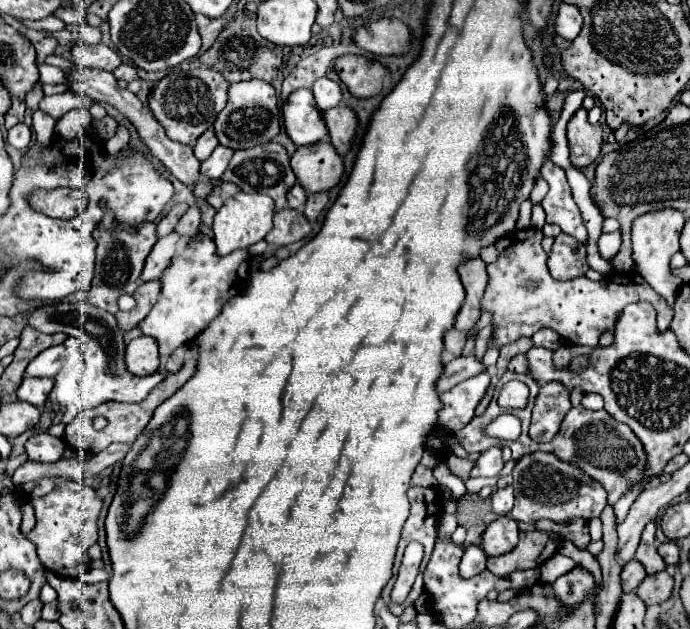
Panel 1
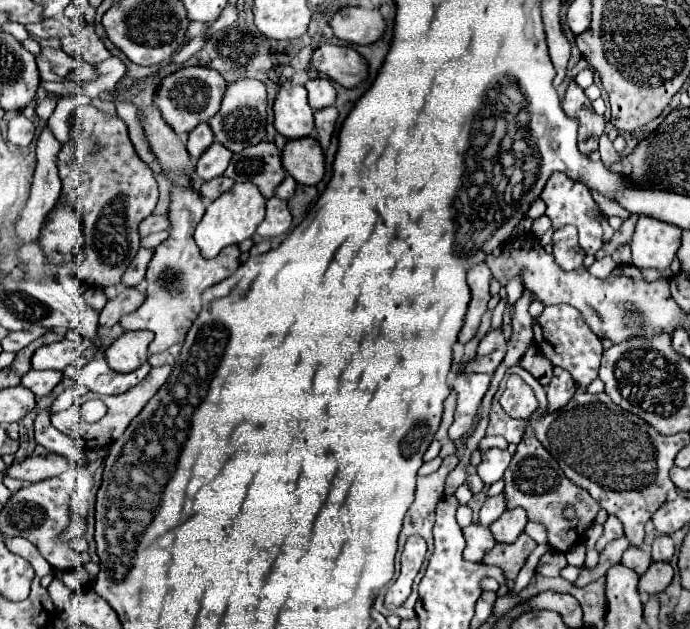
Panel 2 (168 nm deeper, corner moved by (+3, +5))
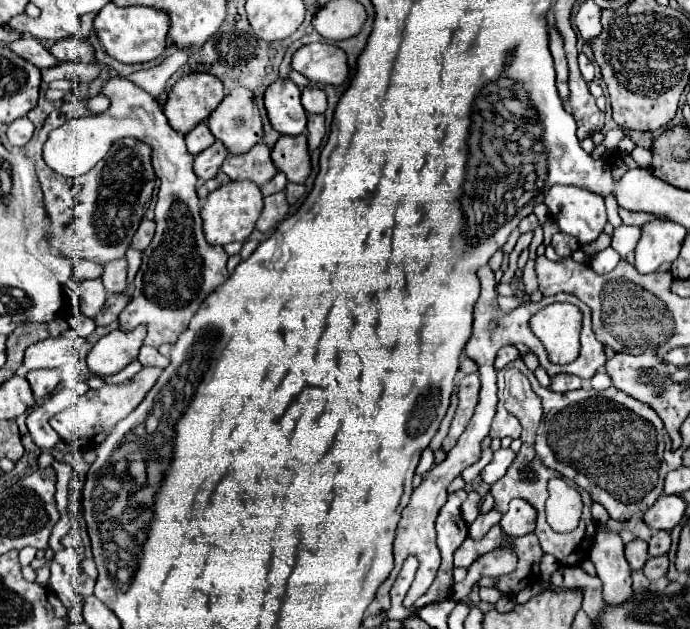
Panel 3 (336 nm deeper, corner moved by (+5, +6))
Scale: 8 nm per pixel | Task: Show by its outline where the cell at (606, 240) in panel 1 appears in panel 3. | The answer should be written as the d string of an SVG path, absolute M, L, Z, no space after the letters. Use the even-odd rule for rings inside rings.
M553 185L545 193L545 205L559 231L575 235L581 245L593 243L607 223L603 197L573 185Z

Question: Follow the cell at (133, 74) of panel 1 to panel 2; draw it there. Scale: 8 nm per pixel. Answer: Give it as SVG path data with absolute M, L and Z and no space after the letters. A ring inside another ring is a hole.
M111 56L111 58L107 58L107 60L99 62L99 64L95 64L95 70L97 70L97 78L91 80L91 82L85 82L85 94L91 96L91 98L115 92L117 82L127 72L125 64L119 58L115 58L115 56Z

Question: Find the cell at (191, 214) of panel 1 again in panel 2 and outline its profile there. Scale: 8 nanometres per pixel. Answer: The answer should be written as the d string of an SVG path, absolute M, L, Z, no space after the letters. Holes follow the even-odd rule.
M169 229L141 238L143 248L156 248L169 237Z

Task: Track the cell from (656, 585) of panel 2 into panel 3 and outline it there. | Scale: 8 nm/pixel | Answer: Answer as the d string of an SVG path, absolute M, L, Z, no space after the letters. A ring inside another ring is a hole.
M661 555L661 557L651 557L645 567L643 567L643 573L649 581L655 581L659 577L665 577L667 575L667 567L669 567L669 559L667 555Z

